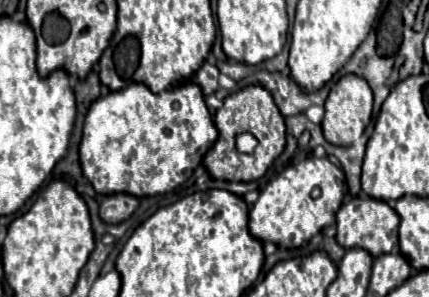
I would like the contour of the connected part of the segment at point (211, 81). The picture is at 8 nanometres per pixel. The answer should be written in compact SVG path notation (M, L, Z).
M203 63L201 69L197 71L195 81L201 85L205 95L211 95L211 93L215 93L219 89L217 77L219 77L219 69L215 65L211 65L211 63Z

